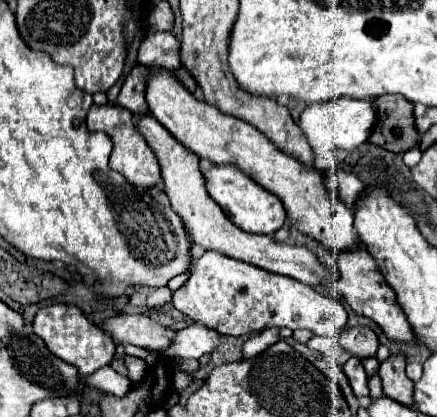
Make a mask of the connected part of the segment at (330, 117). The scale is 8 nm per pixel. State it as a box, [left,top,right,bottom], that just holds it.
[297,97,375,149]

